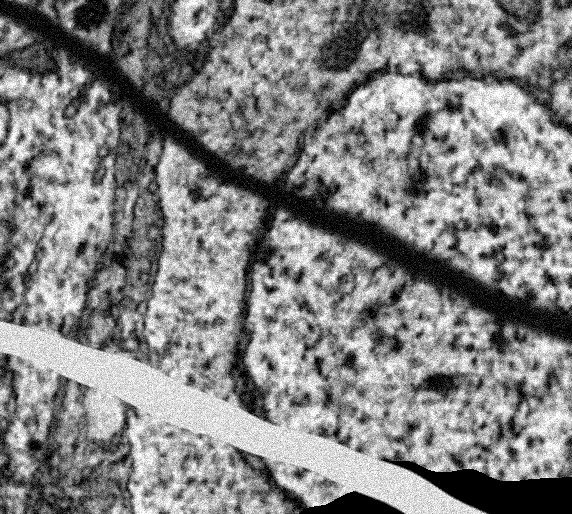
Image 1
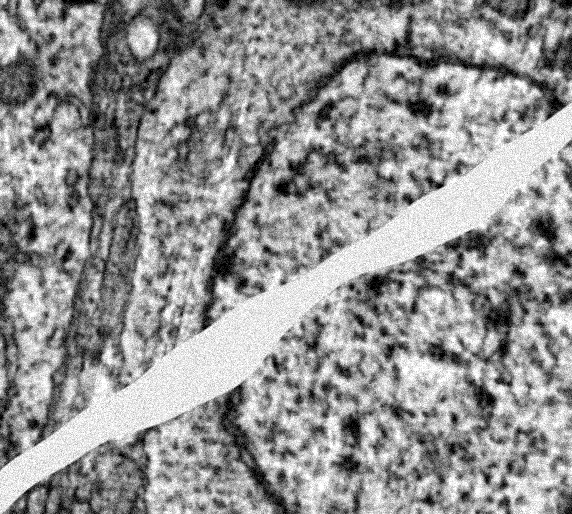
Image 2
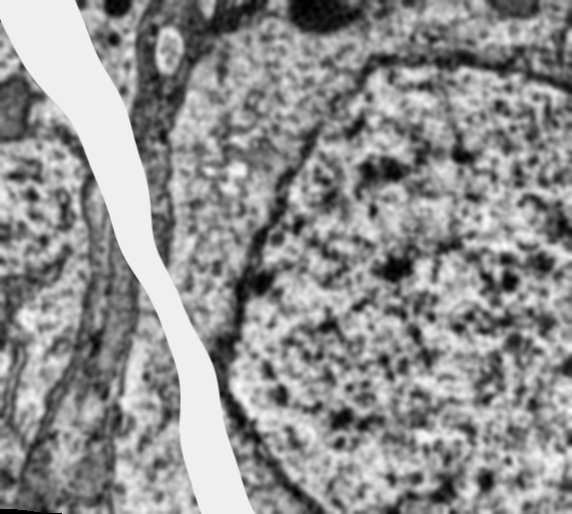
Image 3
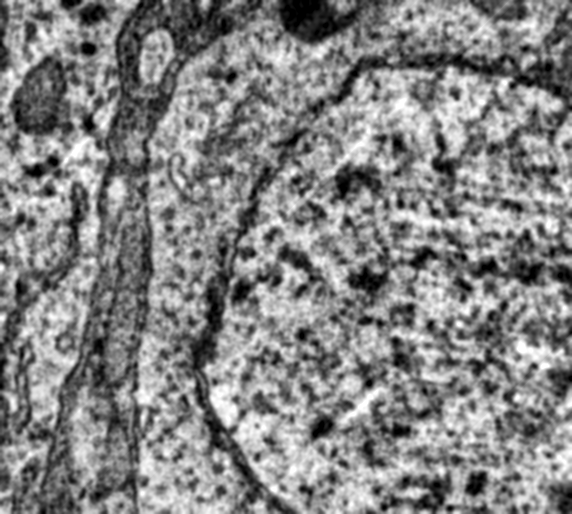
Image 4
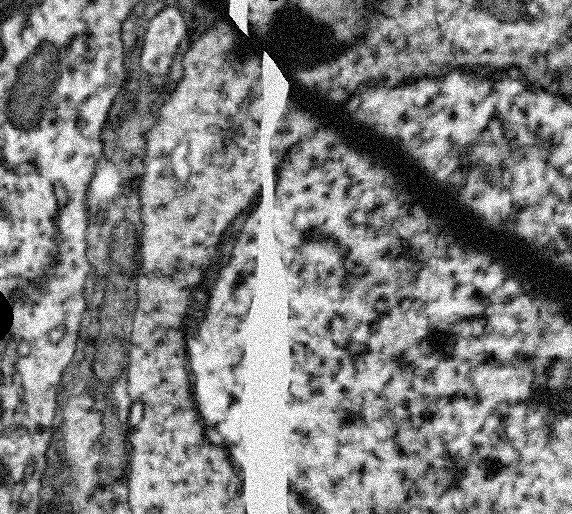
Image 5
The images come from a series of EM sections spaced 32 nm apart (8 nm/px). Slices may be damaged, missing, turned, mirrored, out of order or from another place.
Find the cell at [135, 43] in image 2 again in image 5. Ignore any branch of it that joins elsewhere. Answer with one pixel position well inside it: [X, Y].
[166, 30]

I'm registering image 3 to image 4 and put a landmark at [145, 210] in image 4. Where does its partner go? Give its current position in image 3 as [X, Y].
[169, 200]

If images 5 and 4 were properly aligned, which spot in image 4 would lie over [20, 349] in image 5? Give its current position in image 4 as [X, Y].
[27, 354]

